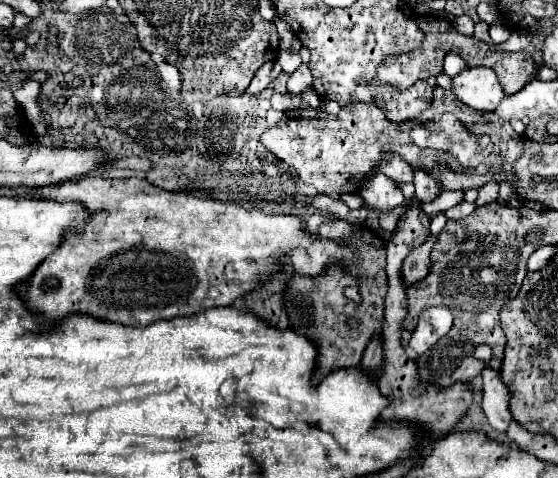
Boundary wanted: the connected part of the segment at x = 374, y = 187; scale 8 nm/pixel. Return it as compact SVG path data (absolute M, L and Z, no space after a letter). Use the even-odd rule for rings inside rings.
M380 172L370 174L370 178L362 186L360 194L362 194L366 208L368 208L366 226L372 230L380 228L380 214L392 212L394 208L404 204L402 192L396 188L396 184L388 176L384 176Z

